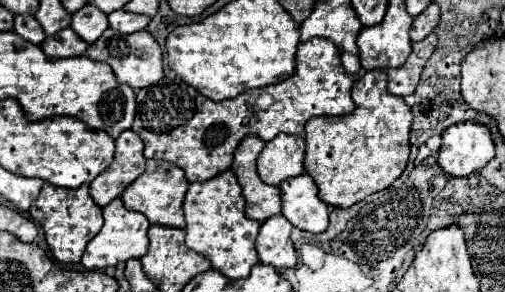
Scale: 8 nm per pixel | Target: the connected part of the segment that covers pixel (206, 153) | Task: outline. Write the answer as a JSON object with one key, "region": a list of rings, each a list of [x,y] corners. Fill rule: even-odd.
{"region":[[[311,39],[297,47],[297,71],[283,83],[245,91],[237,99],[225,99],[221,103],[203,97],[197,89],[183,83],[177,75],[167,73],[167,79],[137,91],[137,115],[133,131],[145,143],[147,159],[163,159],[179,165],[189,183],[207,181],[225,171],[233,163],[233,151],[245,135],[257,135],[263,141],[271,141],[279,133],[305,135],[305,123],[319,115],[347,115],[353,113],[355,103],[351,99],[351,87],[355,75],[347,75],[341,65],[341,53],[329,39]],[[261,91],[269,91],[275,103],[269,111],[259,111],[255,99]]]}

